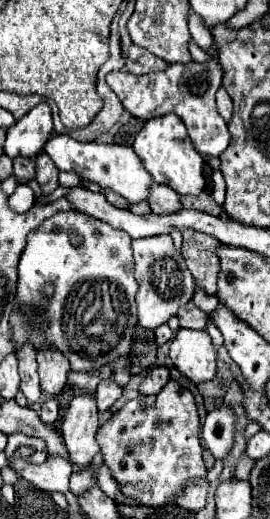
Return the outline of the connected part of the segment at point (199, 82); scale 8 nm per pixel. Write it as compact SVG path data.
M210 58L206 62L194 62L188 64L172 64L166 70L136 76L130 72L110 72L106 76L108 86L116 92L122 106L138 120L150 120L164 114L176 114L182 118L182 122L188 128L188 136L194 144L194 148L200 154L208 156L220 156L222 150L230 144L230 132L226 122L216 110L214 94L222 86L222 66L216 58Z

